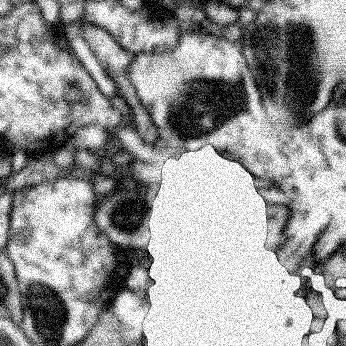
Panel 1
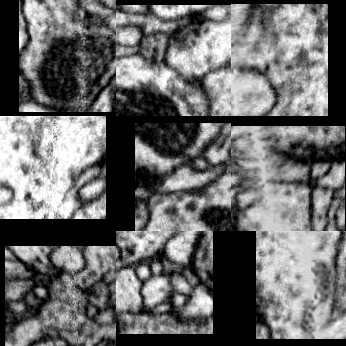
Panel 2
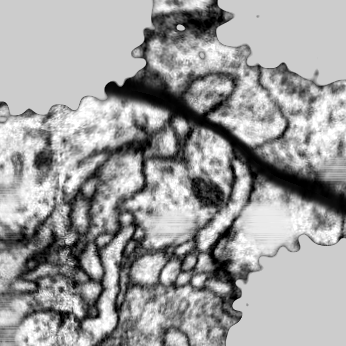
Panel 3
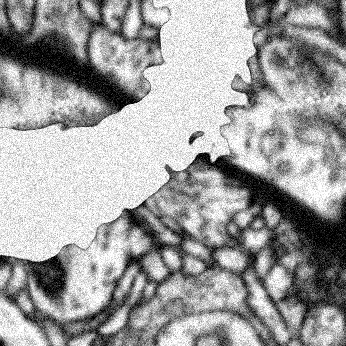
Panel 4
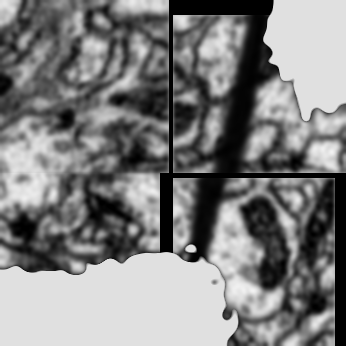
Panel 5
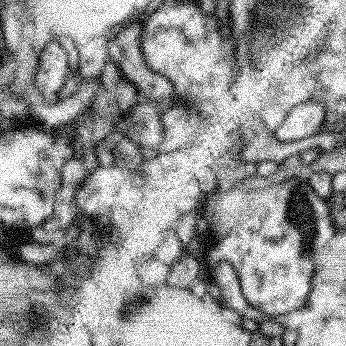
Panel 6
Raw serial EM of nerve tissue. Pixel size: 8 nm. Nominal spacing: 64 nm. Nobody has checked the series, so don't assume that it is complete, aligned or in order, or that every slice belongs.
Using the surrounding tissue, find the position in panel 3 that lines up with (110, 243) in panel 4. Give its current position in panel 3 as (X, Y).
(246, 250)

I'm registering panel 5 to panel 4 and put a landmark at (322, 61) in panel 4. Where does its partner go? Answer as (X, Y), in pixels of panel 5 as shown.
(43, 56)

